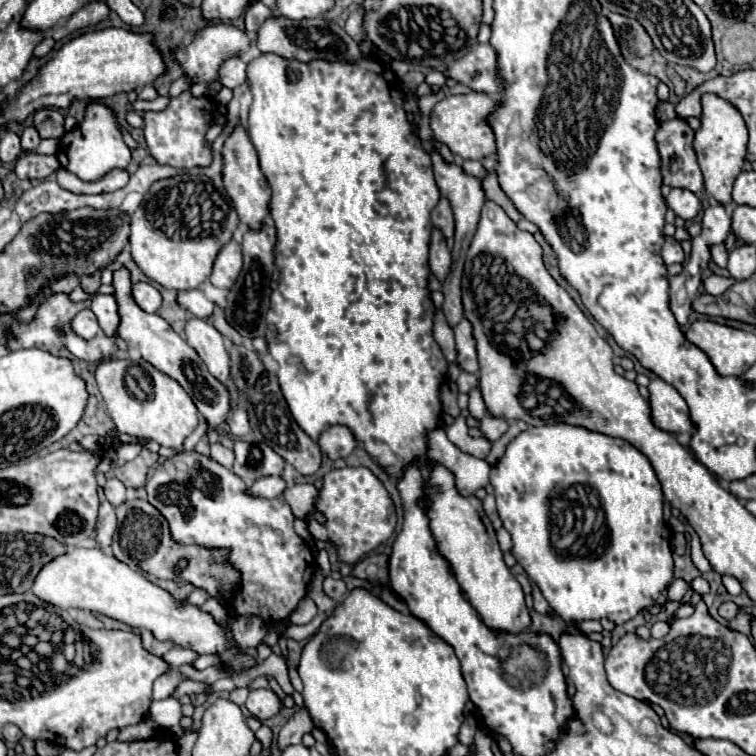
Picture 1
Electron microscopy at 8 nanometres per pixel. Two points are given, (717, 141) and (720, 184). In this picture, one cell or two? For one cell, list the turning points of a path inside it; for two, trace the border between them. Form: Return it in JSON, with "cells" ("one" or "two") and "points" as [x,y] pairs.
{"cells":"one","points":[[712,161]]}

